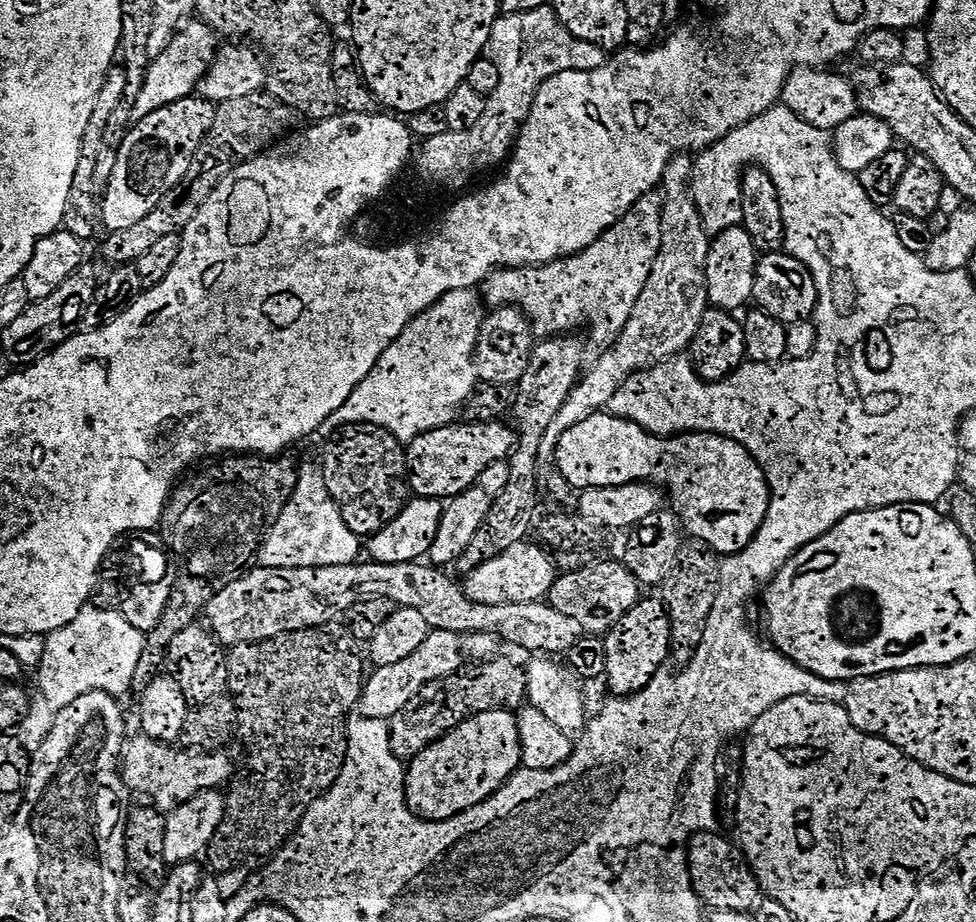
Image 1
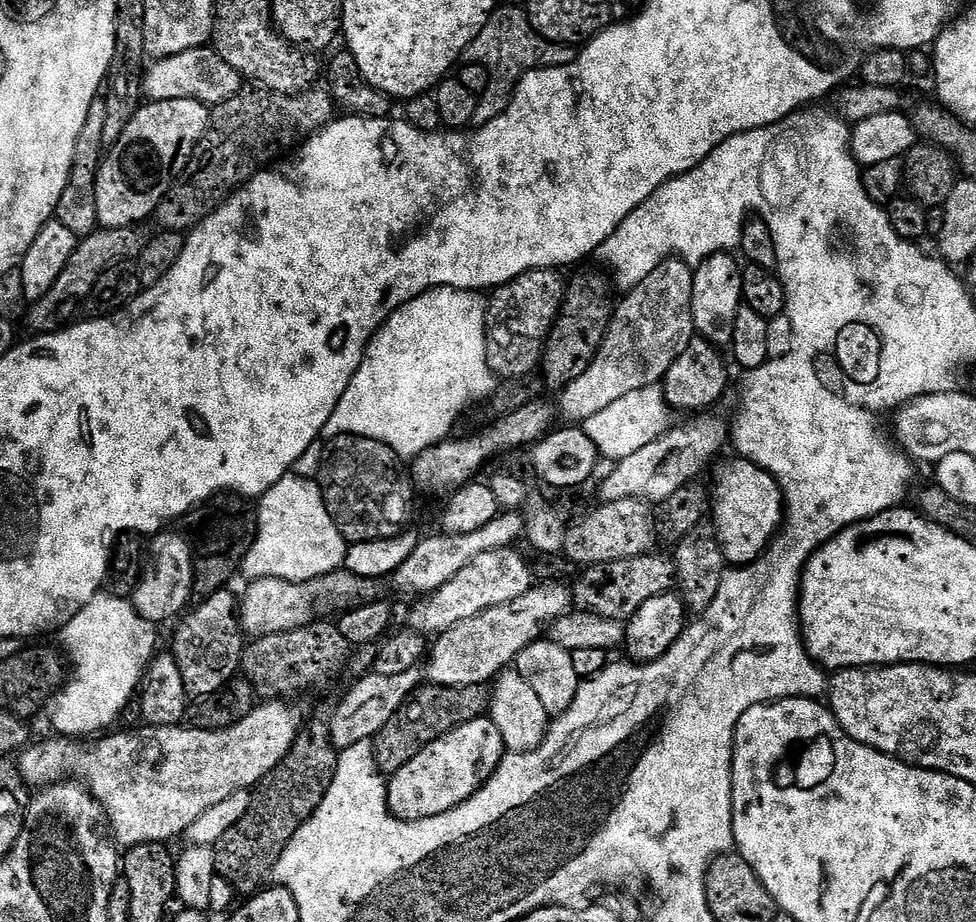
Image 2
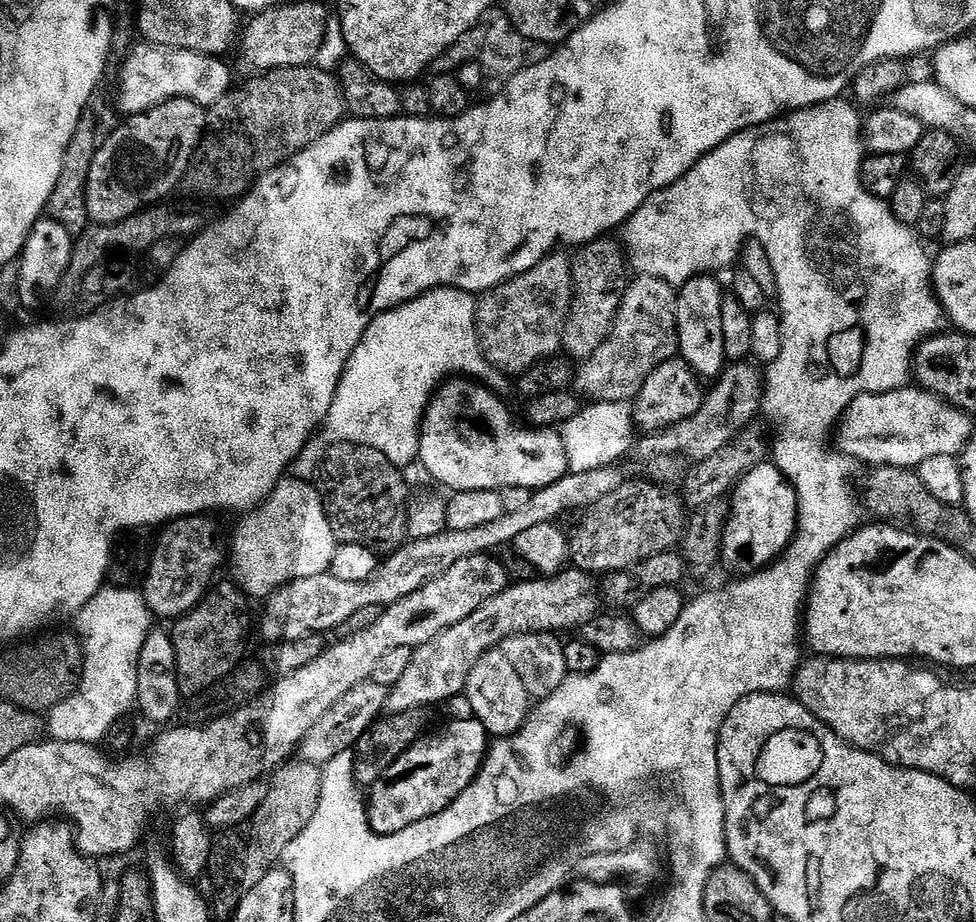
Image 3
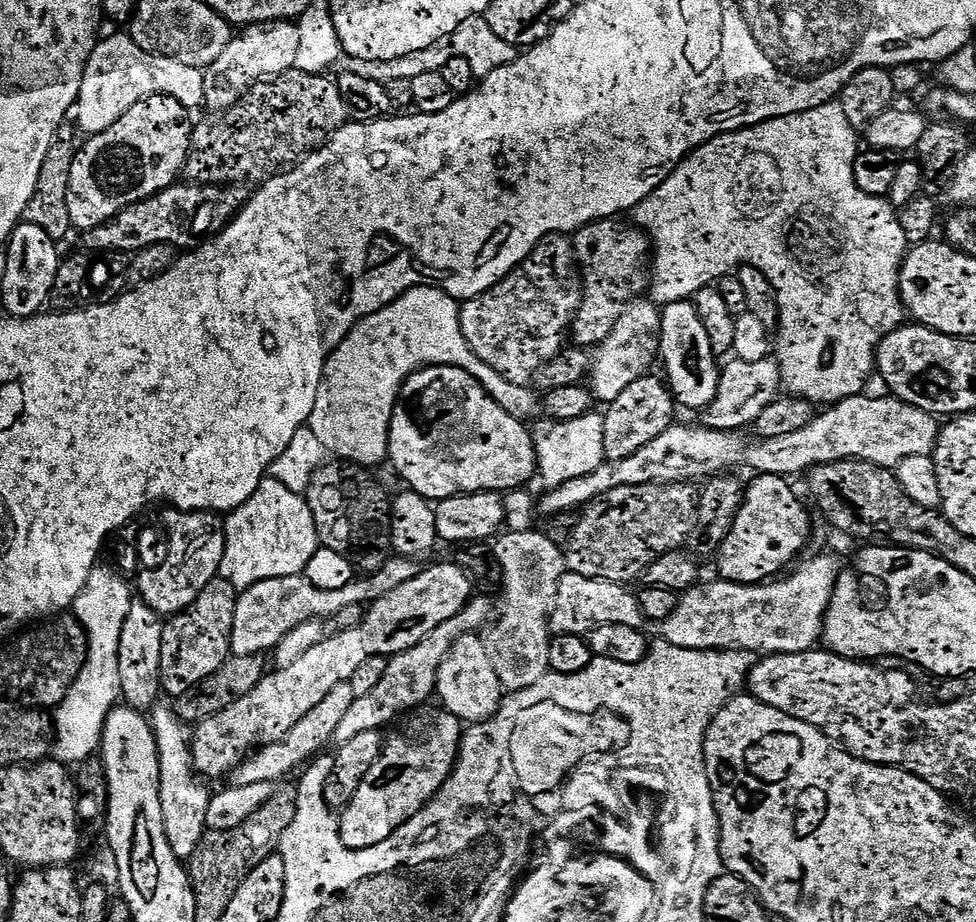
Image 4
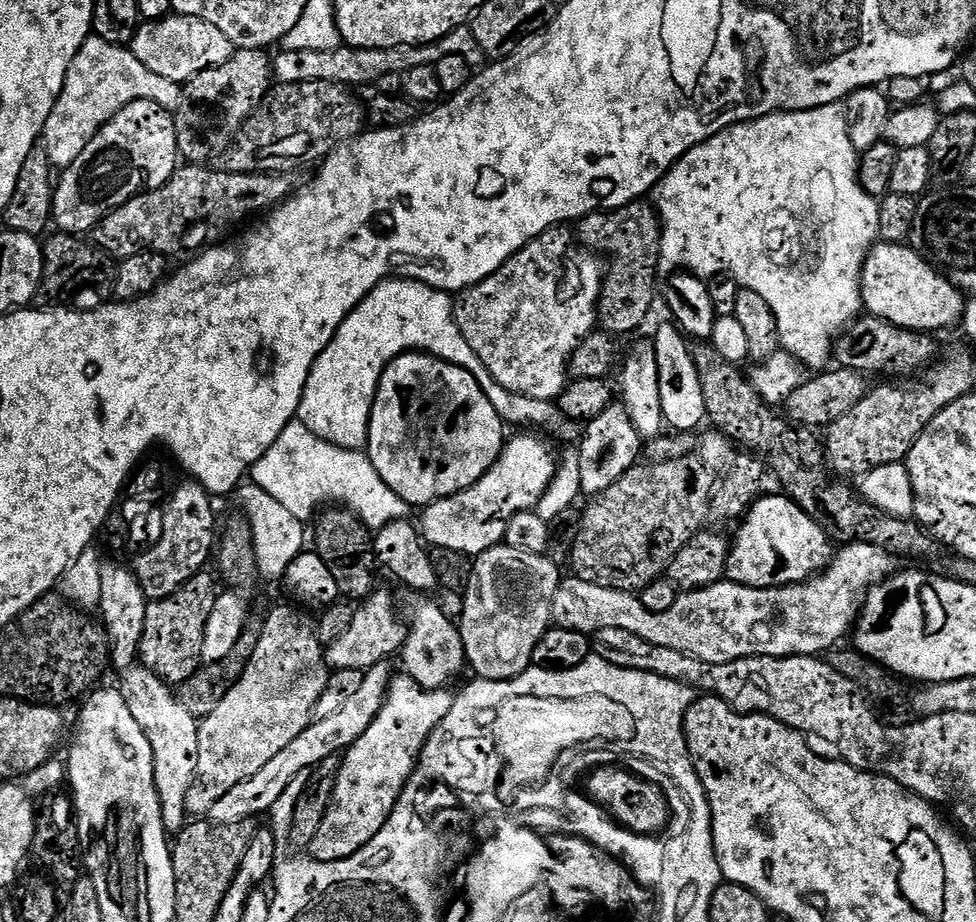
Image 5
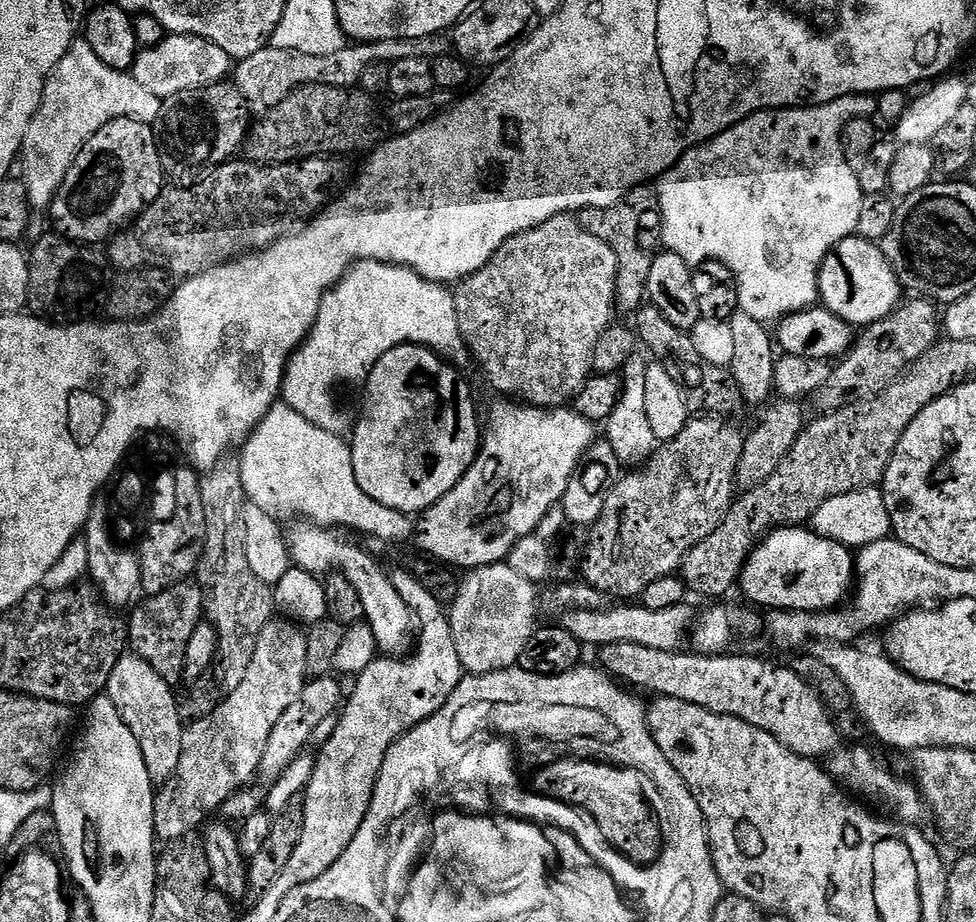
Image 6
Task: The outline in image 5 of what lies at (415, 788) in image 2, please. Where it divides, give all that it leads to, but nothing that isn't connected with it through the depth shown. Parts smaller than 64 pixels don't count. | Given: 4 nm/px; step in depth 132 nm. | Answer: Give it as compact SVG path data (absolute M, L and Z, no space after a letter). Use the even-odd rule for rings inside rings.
M400 674L388 687L388 699L384 701L382 710L366 726L366 734L355 740L343 753L340 771L336 775L336 788L332 792L332 804L324 815L322 826L310 845L310 852L317 860L341 860L353 856L362 850L382 830L384 823L390 818L399 796L408 780L429 747L428 739L435 728L450 713L453 693L447 687L423 688L417 680L407 674Z

